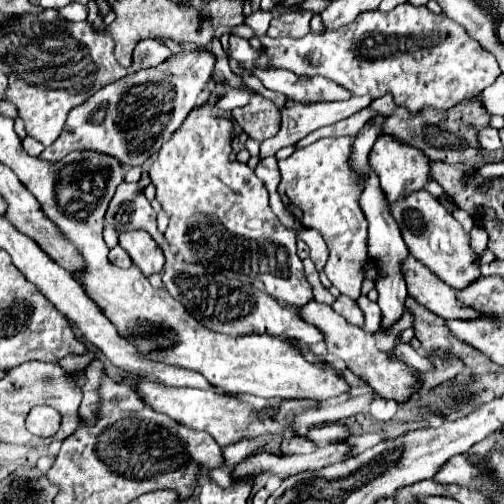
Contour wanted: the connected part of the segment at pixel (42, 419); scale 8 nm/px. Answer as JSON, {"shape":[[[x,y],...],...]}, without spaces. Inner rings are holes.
{"shape":[[[31,409],[27,417],[27,429],[31,431],[59,431],[61,427],[61,417],[55,413],[55,409]]]}

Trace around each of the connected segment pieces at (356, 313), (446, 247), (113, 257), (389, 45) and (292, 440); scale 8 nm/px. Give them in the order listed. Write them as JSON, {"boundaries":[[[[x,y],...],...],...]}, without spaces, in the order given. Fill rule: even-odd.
{"boundaries":[[[[341,295],[333,305],[331,305],[341,317],[345,317],[349,323],[357,325],[357,327],[363,327],[363,313],[361,309],[357,307],[357,303],[345,295]]],[[[419,189],[399,201],[391,201],[391,215],[403,233],[403,241],[407,243],[409,253],[427,269],[431,269],[441,281],[455,289],[463,289],[479,277],[479,267],[473,263],[475,255],[469,249],[469,237],[453,219],[453,215],[445,211],[427,189]]],[[[119,245],[111,249],[111,253],[109,253],[109,261],[111,261],[113,265],[117,265],[117,267],[131,267],[131,265],[133,265],[131,257],[127,255],[127,251],[121,249]]],[[[411,3],[397,5],[389,13],[381,13],[377,9],[361,13],[353,23],[325,33],[309,33],[301,39],[291,37],[269,37],[267,27],[271,21],[269,11],[253,13],[245,23],[253,29],[255,37],[263,43],[259,57],[253,63],[253,69],[289,69],[299,75],[321,75],[325,79],[343,85],[353,95],[369,95],[371,99],[383,97],[387,93],[393,95],[399,107],[405,107],[411,115],[421,113],[423,109],[451,109],[453,105],[461,103],[463,99],[471,101],[477,97],[485,87],[489,87],[499,75],[501,69],[491,53],[487,53],[477,41],[473,41],[461,25],[451,21],[449,17],[431,13],[425,5],[415,7]]],[[[289,437],[289,439],[283,439],[281,443],[281,453],[285,455],[305,455],[305,453],[313,453],[315,449],[317,445],[311,445],[307,437]]]]}

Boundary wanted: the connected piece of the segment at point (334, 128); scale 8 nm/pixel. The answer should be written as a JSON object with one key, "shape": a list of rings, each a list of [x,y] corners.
{"shape":[[[363,109],[363,111],[359,111],[359,113],[355,113],[355,115],[351,115],[351,117],[347,117],[347,119],[343,119],[343,121],[337,121],[337,123],[333,123],[333,125],[329,125],[329,127],[321,127],[321,129],[317,129],[317,131],[313,131],[311,135],[307,135],[305,139],[301,139],[299,143],[295,143],[295,147],[299,149],[299,147],[307,147],[311,141],[317,141],[317,139],[321,139],[321,137],[339,137],[339,135],[355,135],[355,133],[359,133],[359,129],[369,121],[369,117],[373,117],[375,113],[371,113],[369,109]]]}

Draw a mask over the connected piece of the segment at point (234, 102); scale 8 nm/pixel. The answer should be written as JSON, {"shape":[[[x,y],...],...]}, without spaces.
{"shape":[[[229,87],[227,93],[225,93],[225,97],[217,103],[217,107],[219,107],[221,113],[223,113],[223,111],[233,111],[235,107],[247,105],[249,95],[251,95],[251,89],[231,89],[231,87]]]}

